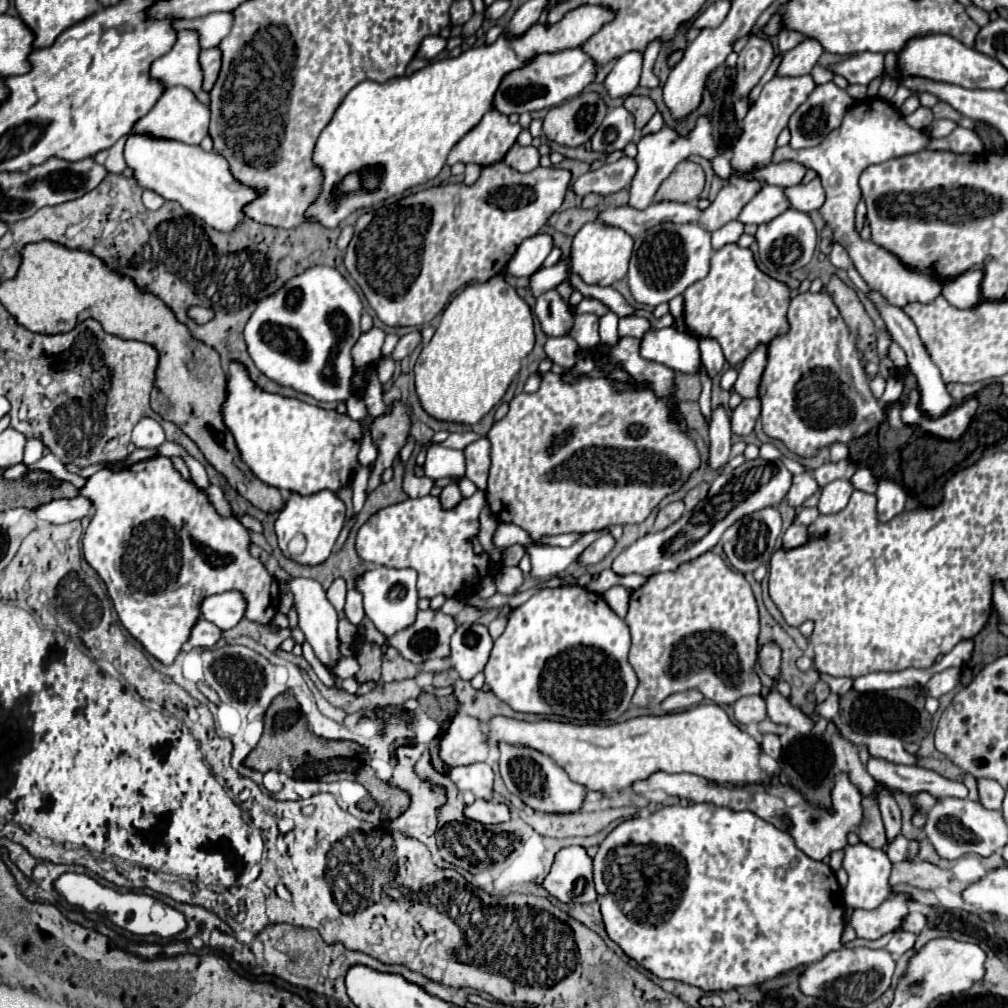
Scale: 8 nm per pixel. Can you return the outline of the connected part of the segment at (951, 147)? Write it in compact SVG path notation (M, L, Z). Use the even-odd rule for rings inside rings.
M957 128L953 134L945 136L945 138L931 138L927 150L947 150L953 154L981 154L983 152L983 144L979 140L977 134L963 134L963 128Z

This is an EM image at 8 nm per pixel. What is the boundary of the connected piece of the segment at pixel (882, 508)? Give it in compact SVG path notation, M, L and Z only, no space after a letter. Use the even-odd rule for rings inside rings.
M881 480L875 496L877 496L877 518L879 518L879 522L889 522L891 518L895 518L897 514L903 512L907 494L899 484L895 484L891 480Z

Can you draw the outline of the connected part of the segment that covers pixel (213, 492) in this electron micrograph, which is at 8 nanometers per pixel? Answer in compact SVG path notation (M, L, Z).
M211 484L211 486L209 486L205 492L207 492L209 500L215 504L217 512L221 512L221 508L223 508L223 506L229 506L229 504L227 504L227 500L223 498L223 490L221 490L219 486L213 486L213 484Z

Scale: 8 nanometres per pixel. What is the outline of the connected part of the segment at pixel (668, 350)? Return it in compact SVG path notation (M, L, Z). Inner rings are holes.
M673 326L661 330L647 330L641 338L639 352L645 360L659 362L669 366L671 370L681 370L687 374L697 372L701 364L697 338L677 332L677 328Z

